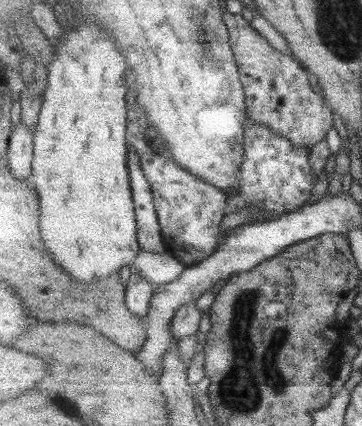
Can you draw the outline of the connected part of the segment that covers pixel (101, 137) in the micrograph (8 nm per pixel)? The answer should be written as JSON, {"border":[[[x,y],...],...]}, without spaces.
{"border":[[[84,19],[78,20],[78,25],[73,32],[64,32],[64,36],[58,45],[55,45],[56,56],[54,61],[47,68],[47,88],[44,91],[44,104],[39,119],[39,126],[35,132],[35,148],[34,148],[34,160],[33,181],[37,192],[40,195],[40,209],[41,209],[41,231],[45,235],[45,243],[49,243],[49,251],[53,251],[53,259],[57,259],[57,263],[71,275],[75,277],[77,281],[85,281],[89,284],[100,283],[101,279],[107,279],[109,275],[121,271],[123,267],[132,265],[135,261],[135,257],[142,251],[138,240],[138,223],[136,216],[136,203],[134,202],[132,184],[130,177],[130,169],[128,168],[129,159],[129,143],[127,142],[127,87],[125,87],[125,71],[127,71],[127,61],[125,57],[113,47],[113,41],[111,37],[101,31],[99,27],[95,27],[95,23],[87,23]]]}

